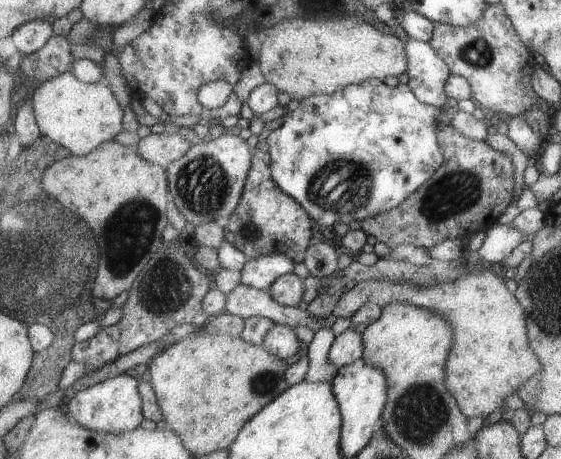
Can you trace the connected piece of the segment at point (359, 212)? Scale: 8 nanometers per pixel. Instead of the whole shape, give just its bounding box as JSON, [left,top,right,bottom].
[267,78,445,227]

